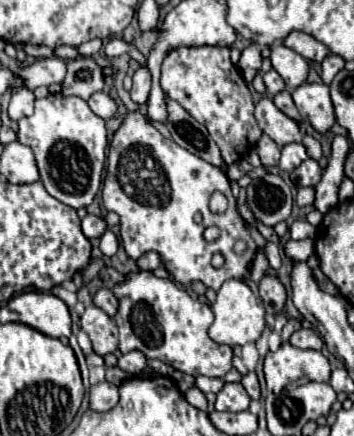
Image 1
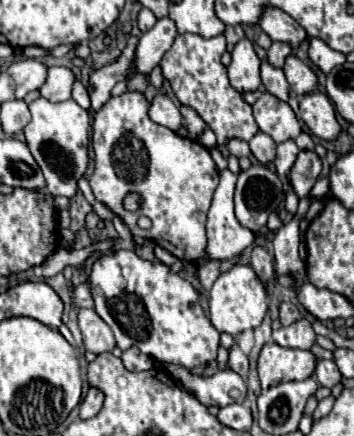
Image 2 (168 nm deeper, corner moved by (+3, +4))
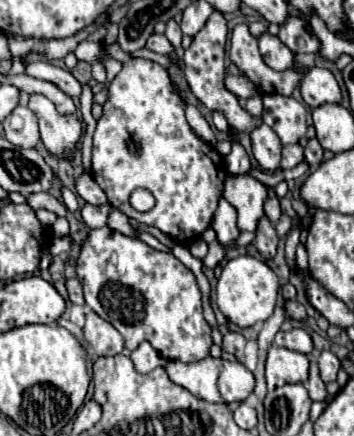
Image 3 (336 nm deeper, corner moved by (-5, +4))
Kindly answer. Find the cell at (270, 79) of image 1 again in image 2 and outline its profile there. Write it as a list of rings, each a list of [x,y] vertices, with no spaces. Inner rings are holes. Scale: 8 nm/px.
[[[272,42],[272,46],[268,48],[268,64],[272,64],[274,68],[282,68],[284,58],[292,52],[292,48],[284,42]]]

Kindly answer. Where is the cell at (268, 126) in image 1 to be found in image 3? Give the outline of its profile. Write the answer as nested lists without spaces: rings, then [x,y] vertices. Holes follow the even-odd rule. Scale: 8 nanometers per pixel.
[[[266,94],[264,96],[264,114],[262,122],[268,124],[282,144],[298,144],[306,136],[306,108],[292,96]]]

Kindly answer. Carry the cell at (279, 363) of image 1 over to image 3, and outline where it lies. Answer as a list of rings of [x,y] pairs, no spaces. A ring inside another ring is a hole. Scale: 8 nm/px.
[[[272,346],[266,360],[266,382],[268,388],[280,388],[292,382],[308,380],[308,356],[292,352],[288,348]]]

